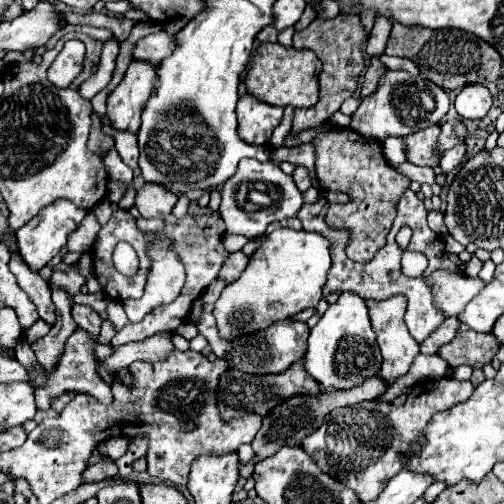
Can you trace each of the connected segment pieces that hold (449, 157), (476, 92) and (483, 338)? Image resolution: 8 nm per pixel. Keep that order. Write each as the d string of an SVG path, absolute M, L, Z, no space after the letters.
M462 144L454 146L454 148L450 148L450 150L444 152L444 156L440 160L440 168L444 172L450 172L450 170L458 168L464 162L464 156L466 156L466 146L462 146Z
M468 84L456 96L456 112L468 120L480 120L492 106L492 94L484 84Z
M460 326L458 336L452 342L440 346L438 356L442 356L452 368L460 364L482 368L488 362L492 362L498 348L500 348L500 342L496 340L496 336L480 334L480 332L474 332L472 328Z

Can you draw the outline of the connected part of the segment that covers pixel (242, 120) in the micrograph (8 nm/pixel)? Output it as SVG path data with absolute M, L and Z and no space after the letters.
M244 94L238 100L238 132L250 144L266 144L272 130L280 124L282 108L266 104L252 94Z

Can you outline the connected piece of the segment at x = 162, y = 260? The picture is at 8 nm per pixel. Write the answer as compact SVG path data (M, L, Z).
M162 240L150 248L152 268L146 284L146 292L140 300L126 300L124 310L130 322L140 322L154 306L170 304L178 298L184 284L184 268L170 250L170 242Z

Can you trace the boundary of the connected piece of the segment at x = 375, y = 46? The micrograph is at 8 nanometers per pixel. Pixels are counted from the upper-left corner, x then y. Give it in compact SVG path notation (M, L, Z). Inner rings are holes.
M382 16L374 18L374 26L370 30L370 38L366 43L366 52L370 57L380 56L384 53L388 36L390 36L390 28L392 28L392 24L386 18L382 18Z

